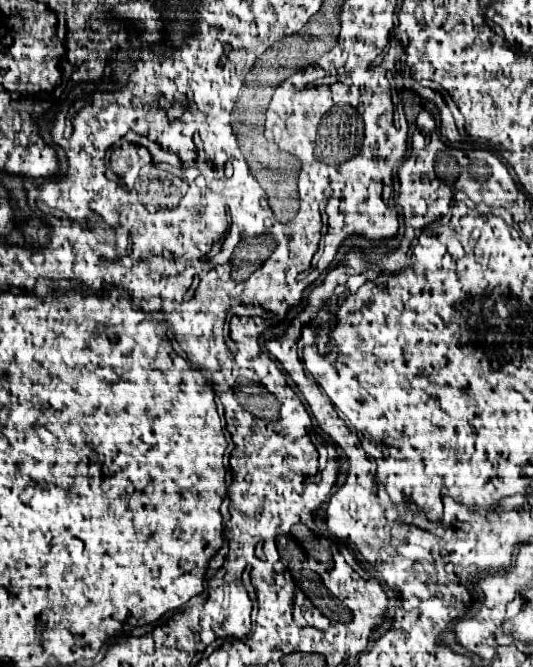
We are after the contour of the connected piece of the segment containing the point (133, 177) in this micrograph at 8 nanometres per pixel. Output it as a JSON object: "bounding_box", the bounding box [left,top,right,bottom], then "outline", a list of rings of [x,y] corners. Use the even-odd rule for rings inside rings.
{"bounding_box":[110,141,151,181],"outline":[[[124,141],[111,156],[110,167],[122,181],[137,181],[140,168],[151,163],[151,154],[147,148]]]}

